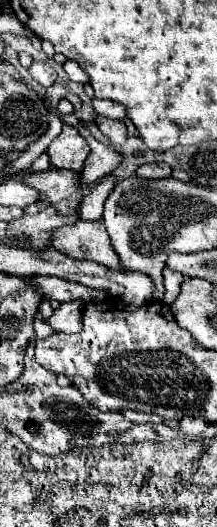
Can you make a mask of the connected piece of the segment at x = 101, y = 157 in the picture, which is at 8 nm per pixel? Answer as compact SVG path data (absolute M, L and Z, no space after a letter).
M46 101L49 111L57 115L62 122L68 125L72 125L80 131L80 134L88 141L92 153L88 155L86 163L84 163L84 169L82 169L82 183L96 183L100 181L102 177L110 175L118 165L120 165L120 159L122 155L118 155L118 151L114 151L110 145L104 145L100 141L96 141L92 137L91 133L82 126L82 121L73 113L70 115L62 115L58 113L58 110L51 107L51 105Z

